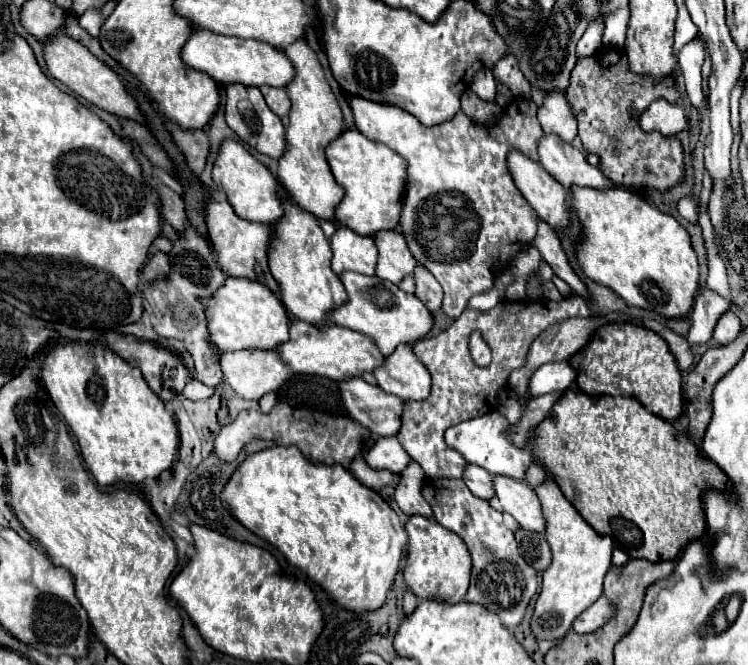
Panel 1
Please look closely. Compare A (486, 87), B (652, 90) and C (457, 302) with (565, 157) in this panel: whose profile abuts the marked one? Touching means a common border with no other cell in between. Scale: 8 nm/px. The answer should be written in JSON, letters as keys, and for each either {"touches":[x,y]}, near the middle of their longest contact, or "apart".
{"A":"apart","B":{"touches":[602,173]},"C":{"touches":[537,148]}}

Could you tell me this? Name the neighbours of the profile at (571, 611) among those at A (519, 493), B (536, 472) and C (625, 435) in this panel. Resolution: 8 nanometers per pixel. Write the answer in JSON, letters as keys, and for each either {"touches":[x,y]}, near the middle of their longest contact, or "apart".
{"A":{"touches":[541,509]},"B":{"touches":[541,482]},"C":{"touches":[579,512]}}

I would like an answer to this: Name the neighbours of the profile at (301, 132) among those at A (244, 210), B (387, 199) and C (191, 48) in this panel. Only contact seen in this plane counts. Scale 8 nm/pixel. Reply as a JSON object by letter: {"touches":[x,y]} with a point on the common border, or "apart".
{"A":{"touches":[278,181]},"B":{"touches":[334,175]},"C":{"touches":[292,66]}}

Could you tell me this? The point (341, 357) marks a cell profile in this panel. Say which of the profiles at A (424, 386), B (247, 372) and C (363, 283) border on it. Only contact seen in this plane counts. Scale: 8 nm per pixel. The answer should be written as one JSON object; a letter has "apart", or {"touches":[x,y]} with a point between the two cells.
{"A":{"touches":[380,366]},"B":{"touches":[284,362]},"C":{"touches":[363,333]}}

